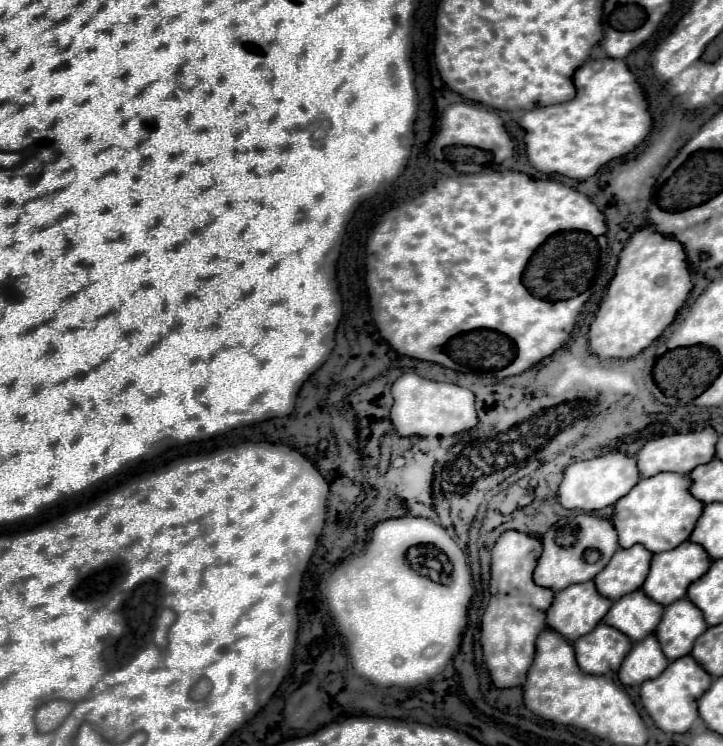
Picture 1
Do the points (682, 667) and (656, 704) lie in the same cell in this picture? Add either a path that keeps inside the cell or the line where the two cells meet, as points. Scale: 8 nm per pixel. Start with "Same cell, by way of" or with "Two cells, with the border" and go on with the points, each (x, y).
Same cell, by way of (668, 687)

